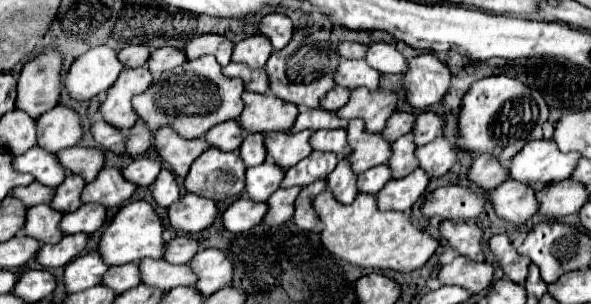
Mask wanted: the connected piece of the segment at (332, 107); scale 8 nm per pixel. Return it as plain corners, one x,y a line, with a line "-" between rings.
334,87
330,89
322,101
320,101
320,107
326,109
326,111
332,111
336,113
340,107
344,107
348,103
348,95
350,95
350,89
344,89
344,87

